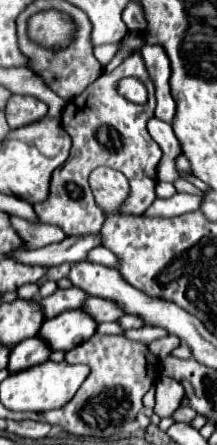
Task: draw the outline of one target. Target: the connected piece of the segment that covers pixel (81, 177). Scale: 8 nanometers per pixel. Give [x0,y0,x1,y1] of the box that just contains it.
[33,53,161,235]

